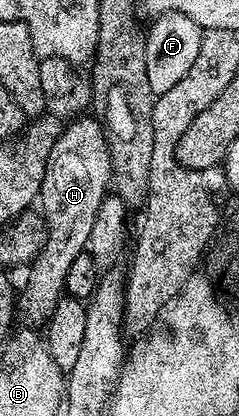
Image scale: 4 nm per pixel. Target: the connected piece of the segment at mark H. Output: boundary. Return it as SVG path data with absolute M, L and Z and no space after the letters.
M85 117L72 119L56 138L52 152L48 156L44 180L38 194L37 204L45 221L45 239L42 250L35 255L35 259L26 269L27 285L18 293L17 308L29 323L39 326L46 325L53 314L53 306L57 306L57 302L65 295L65 274L69 274L69 266L73 266L77 254L86 252L86 243L89 241L89 234L92 233L93 222L96 221L97 212L101 210L102 200L112 187L110 152L103 128L94 117Z

